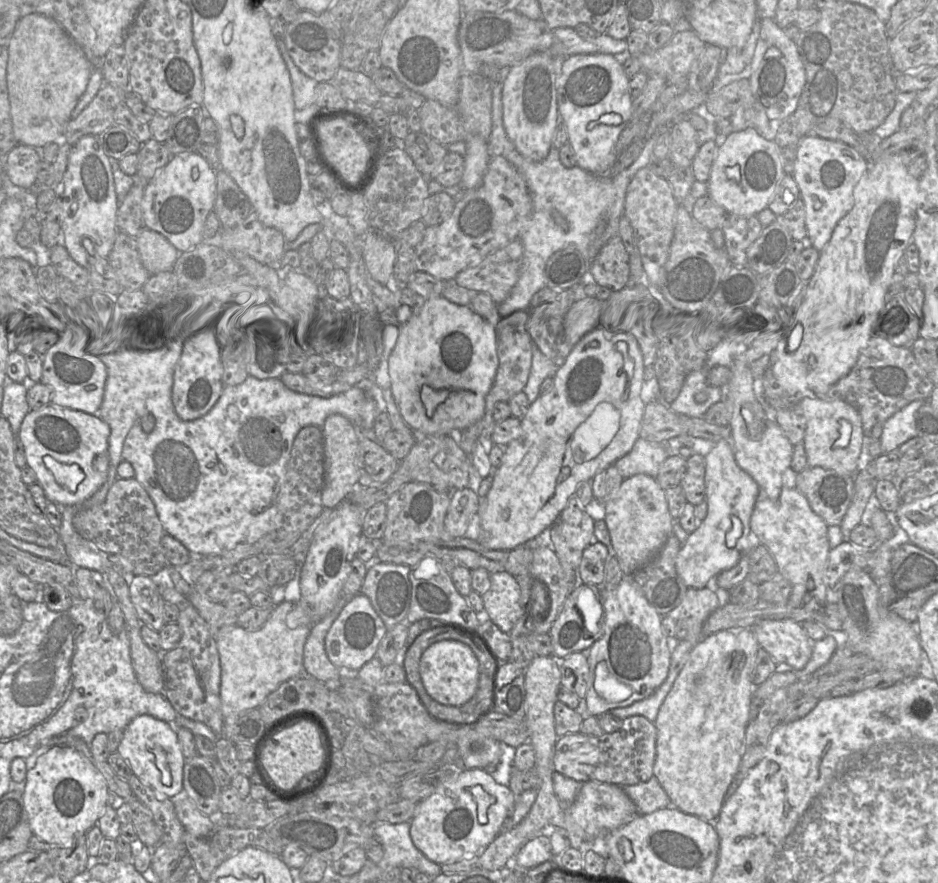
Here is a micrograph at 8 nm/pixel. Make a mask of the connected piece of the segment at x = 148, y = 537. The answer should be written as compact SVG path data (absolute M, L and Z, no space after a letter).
M118 478L101 504L78 512L72 523L79 535L101 551L127 559L134 575L152 576L168 564L161 541L165 530L152 499L135 478Z

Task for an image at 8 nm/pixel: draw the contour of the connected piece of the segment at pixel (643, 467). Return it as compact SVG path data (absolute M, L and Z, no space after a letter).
M639 437L630 452L618 459L614 465L624 479L637 474L655 478L667 457L668 451L664 443Z

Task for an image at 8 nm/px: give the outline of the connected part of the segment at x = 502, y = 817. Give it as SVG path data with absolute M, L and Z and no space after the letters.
M481 768L462 769L456 779L442 783L429 797L417 803L415 814L409 822L410 838L415 847L420 850L426 858L439 865L442 865L444 863L454 863L467 856L477 855L478 857L480 857L480 852L482 852L506 827L507 819L510 819L512 817L514 803L515 795L513 794L511 789L507 786L496 783L488 771Z

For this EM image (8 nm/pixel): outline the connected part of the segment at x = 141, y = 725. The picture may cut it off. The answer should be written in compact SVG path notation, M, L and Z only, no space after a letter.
M136 716L124 729L117 753L127 762L133 774L146 786L163 797L172 797L183 790L183 756L180 743L172 725L153 716Z

